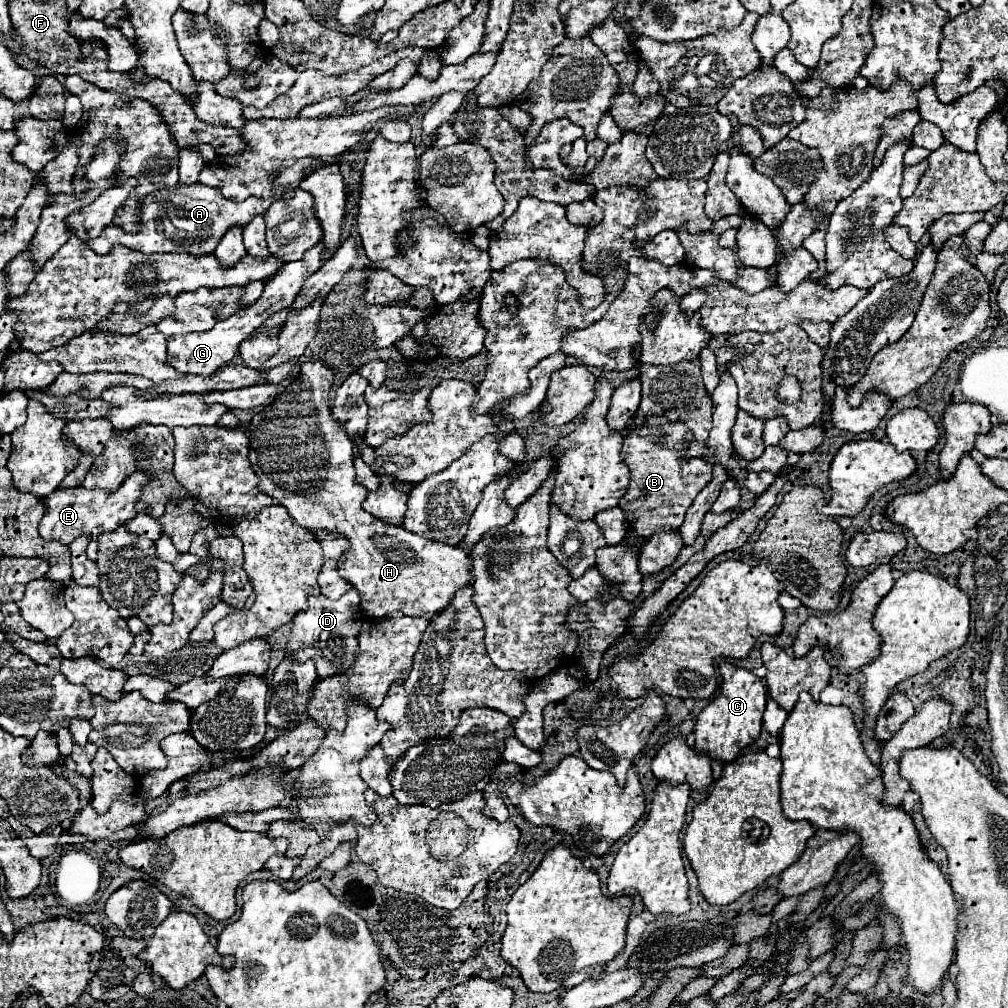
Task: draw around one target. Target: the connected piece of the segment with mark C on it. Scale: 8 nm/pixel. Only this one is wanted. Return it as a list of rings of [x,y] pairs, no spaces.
[[[724,659],[718,663],[718,673],[722,677],[718,695],[700,711],[696,719],[694,749],[706,751],[712,759],[728,763],[736,759],[746,745],[758,739],[762,729],[762,711],[766,705],[766,687],[752,671],[736,667]]]

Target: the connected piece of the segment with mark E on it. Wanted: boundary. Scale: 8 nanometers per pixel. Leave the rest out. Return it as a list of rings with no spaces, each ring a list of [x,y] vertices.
[[[136,469],[126,477],[126,481],[116,489],[116,491],[106,491],[106,489],[56,489],[50,497],[46,497],[46,517],[42,519],[40,533],[44,539],[58,539],[62,543],[70,543],[80,535],[90,535],[98,537],[104,531],[110,531],[118,527],[118,523],[126,523],[128,519],[136,517],[136,503],[142,497],[144,487],[152,481],[152,475],[144,469]]]

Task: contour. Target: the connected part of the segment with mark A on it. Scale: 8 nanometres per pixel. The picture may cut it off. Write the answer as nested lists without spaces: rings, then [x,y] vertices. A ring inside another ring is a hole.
[[[202,183],[194,185],[174,185],[160,191],[150,193],[142,199],[140,205],[140,221],[138,233],[128,233],[120,225],[108,225],[98,237],[88,239],[86,245],[94,249],[96,253],[108,253],[112,245],[126,245],[130,249],[136,249],[140,253],[212,253],[218,245],[218,241],[224,237],[226,229],[230,225],[246,225],[250,217],[264,213],[272,205],[274,197],[270,199],[258,199],[248,197],[240,203],[230,201],[222,197],[222,193],[216,187],[208,187]]]

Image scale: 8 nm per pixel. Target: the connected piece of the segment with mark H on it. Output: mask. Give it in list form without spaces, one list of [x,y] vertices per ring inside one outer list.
[[[304,361],[300,365],[300,373],[302,375],[298,375],[292,385],[286,387],[290,389],[286,391],[290,395],[280,395],[274,403],[256,413],[248,425],[248,459],[254,467],[256,477],[260,479],[260,489],[272,499],[276,499],[280,505],[284,505],[296,525],[312,533],[338,533],[348,541],[350,551],[344,559],[340,559],[338,573],[346,581],[350,581],[352,587],[360,593],[360,609],[366,615],[388,615],[394,611],[402,611],[406,615],[420,615],[432,619],[450,603],[450,597],[458,591],[458,587],[472,583],[472,561],[468,553],[464,553],[460,547],[434,543],[422,533],[412,533],[402,525],[392,525],[362,509],[368,491],[360,483],[356,483],[354,447],[342,423],[332,417],[330,409],[330,387],[334,381],[334,373],[320,361]]]

